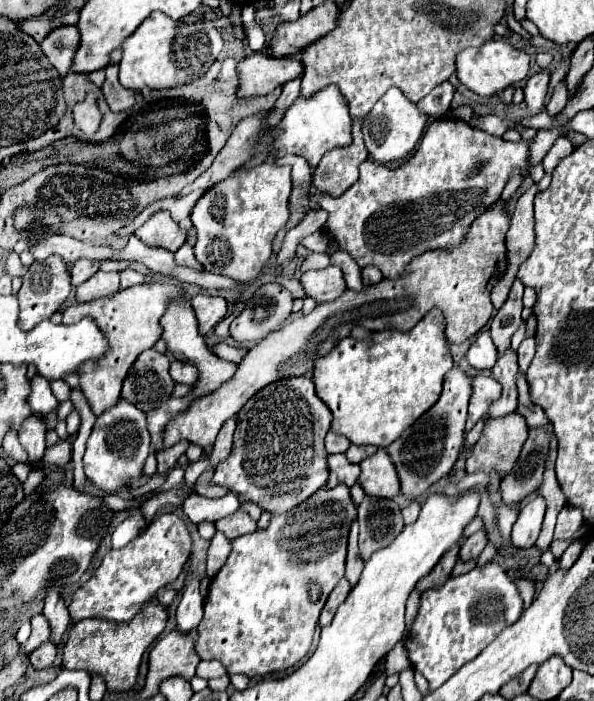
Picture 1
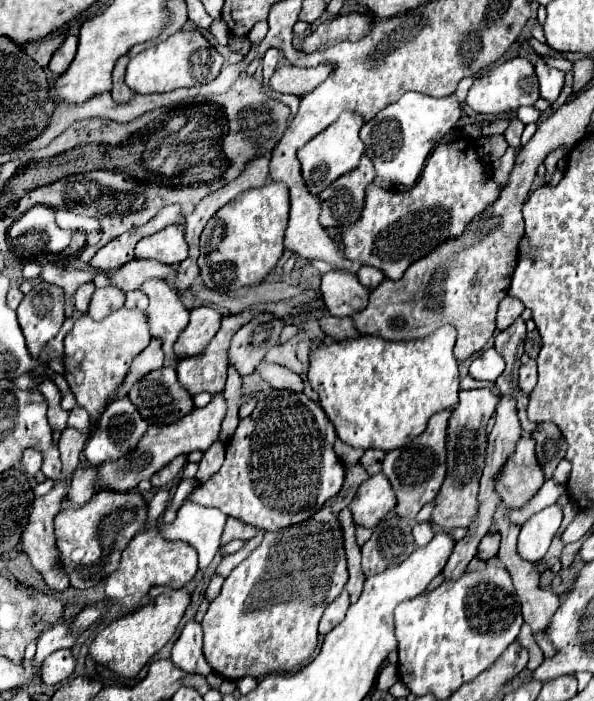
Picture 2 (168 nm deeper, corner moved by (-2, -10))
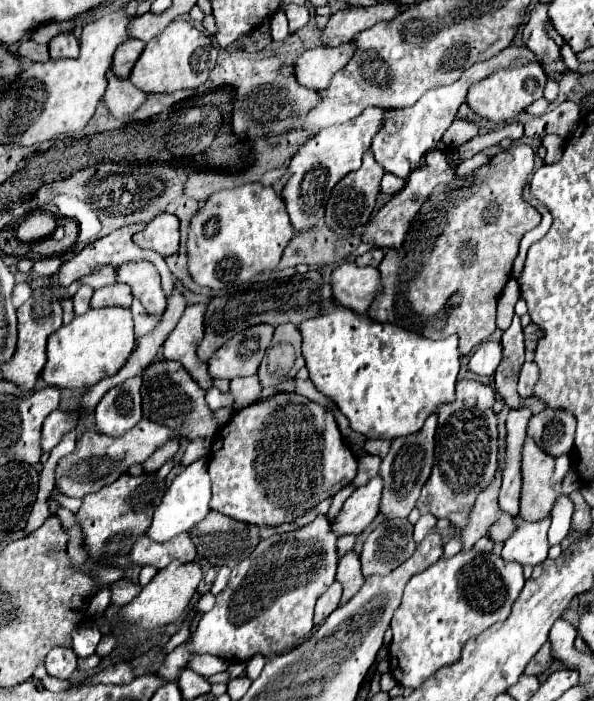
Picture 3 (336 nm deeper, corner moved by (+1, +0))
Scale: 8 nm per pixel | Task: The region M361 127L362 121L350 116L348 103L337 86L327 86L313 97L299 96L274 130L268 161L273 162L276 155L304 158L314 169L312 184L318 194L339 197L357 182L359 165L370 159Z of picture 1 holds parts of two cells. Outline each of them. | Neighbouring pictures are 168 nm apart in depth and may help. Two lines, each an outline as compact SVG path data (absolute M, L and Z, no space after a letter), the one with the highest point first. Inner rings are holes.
M335 85L317 91L313 97L299 96L274 130L274 143L270 149L268 161L273 162L276 155L280 157L294 155L304 158L312 169L317 169L325 153L350 145L354 121L350 116L345 97Z
M355 120L350 145L325 153L317 169L314 169L312 184L318 194L339 197L357 182L359 165L370 159L361 127L362 121Z

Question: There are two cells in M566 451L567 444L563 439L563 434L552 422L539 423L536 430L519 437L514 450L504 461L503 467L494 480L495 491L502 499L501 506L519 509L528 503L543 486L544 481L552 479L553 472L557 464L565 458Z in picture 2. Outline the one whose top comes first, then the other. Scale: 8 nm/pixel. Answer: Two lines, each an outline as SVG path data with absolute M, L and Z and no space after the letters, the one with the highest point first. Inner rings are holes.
M542 422L537 429L530 431L535 440L535 454L539 467L542 468L544 481L552 479L557 464L565 458L567 444L557 425L552 422Z
M524 433L497 473L494 488L502 499L501 506L522 508L543 486L544 475L536 460L535 445L530 433Z

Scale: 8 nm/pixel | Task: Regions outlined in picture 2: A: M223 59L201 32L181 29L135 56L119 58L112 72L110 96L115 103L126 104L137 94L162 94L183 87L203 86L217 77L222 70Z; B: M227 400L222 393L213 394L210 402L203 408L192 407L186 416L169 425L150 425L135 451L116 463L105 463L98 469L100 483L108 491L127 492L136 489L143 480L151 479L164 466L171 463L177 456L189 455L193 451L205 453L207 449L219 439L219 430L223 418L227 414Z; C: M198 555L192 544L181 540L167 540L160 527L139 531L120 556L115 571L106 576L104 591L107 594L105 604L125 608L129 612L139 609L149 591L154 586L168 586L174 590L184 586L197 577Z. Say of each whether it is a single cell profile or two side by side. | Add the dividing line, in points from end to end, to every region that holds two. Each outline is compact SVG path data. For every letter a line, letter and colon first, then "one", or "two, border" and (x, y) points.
A: two, border (130, 57), (125, 66), (123, 80), (136, 94)
B: one
C: one

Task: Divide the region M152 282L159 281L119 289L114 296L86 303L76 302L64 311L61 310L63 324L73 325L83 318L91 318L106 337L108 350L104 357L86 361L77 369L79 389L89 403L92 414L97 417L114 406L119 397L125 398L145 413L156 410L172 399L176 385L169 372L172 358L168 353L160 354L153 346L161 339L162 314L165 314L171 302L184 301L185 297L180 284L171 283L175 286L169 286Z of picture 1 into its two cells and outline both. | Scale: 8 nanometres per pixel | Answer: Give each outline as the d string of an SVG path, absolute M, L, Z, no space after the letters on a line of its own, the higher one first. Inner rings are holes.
M159 281L119 289L114 296L106 296L106 298L86 303L76 302L72 306L69 305L64 311L61 310L63 324L73 325L79 323L83 318L91 318L95 320L99 330L102 330L106 337L108 350L104 357L96 361L86 361L80 366L80 369L77 369L79 389L89 403L92 414L97 417L118 402L123 380L141 352L150 350L155 342L161 339L160 320L162 314L168 310L169 304L185 300L180 284L171 283L175 286L169 286L169 284L152 284L152 282Z
M153 348L141 352L133 363L130 372L127 373L125 380L123 380L120 397L125 398L145 413L152 412L163 403L168 402L169 399L172 399L176 385L169 372L171 361L172 358L168 353L160 354Z

